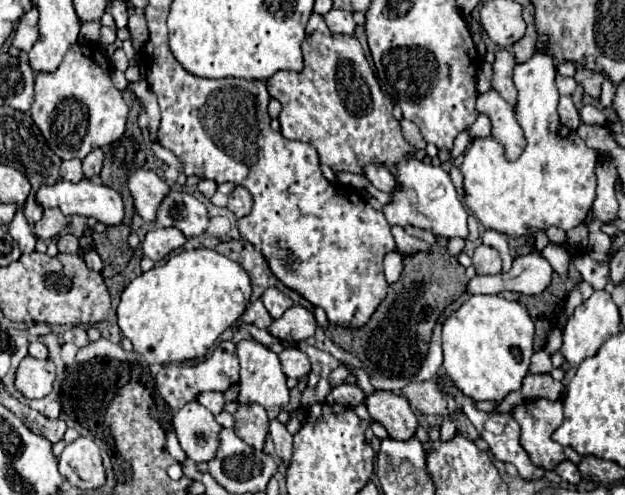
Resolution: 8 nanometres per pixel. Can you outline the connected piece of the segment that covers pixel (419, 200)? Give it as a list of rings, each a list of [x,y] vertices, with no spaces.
[[[401,160],[397,164],[397,170],[397,182],[401,184],[401,190],[393,192],[393,202],[383,208],[389,224],[411,224],[431,230],[437,236],[467,238],[467,210],[463,208],[463,202],[459,200],[449,174],[441,166],[423,164],[421,160]]]

